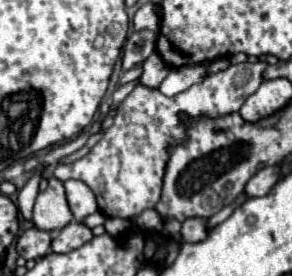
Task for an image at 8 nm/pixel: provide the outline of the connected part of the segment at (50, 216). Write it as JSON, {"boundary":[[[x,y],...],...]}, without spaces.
{"boundary":[[[50,177],[48,179],[48,189],[38,193],[32,221],[42,231],[64,229],[68,223],[74,221],[74,215],[68,207],[64,183],[60,179]]]}

